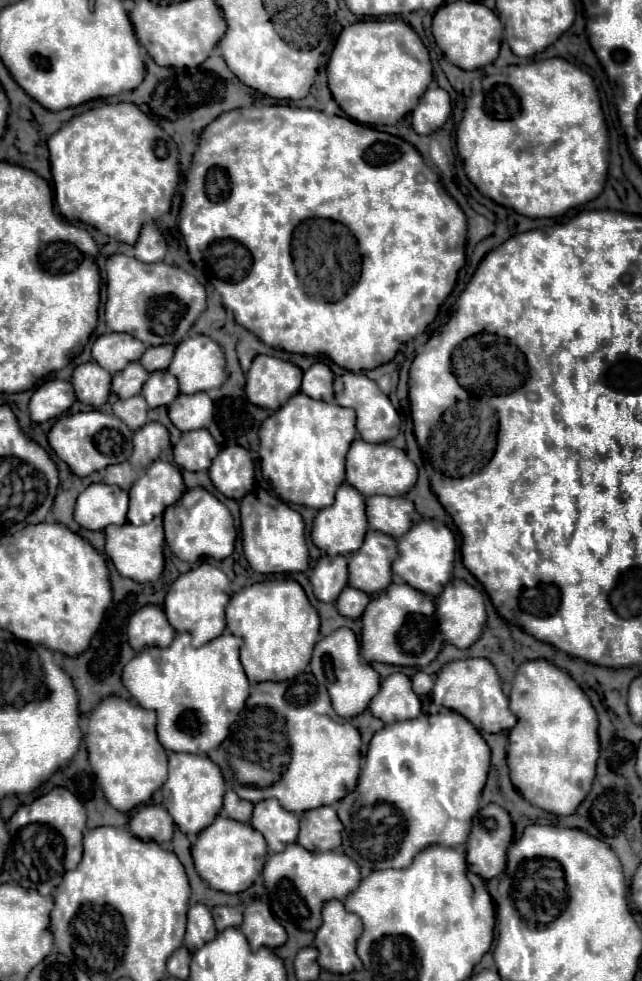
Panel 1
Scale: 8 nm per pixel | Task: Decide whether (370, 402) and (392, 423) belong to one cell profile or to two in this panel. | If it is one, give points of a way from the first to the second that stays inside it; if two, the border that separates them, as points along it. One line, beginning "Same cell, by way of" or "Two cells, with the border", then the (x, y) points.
Same cell, by way of (381, 402)

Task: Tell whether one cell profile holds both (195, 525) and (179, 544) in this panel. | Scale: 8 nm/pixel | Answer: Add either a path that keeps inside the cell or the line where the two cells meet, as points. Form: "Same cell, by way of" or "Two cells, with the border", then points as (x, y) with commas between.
Same cell, by way of (180, 541)

